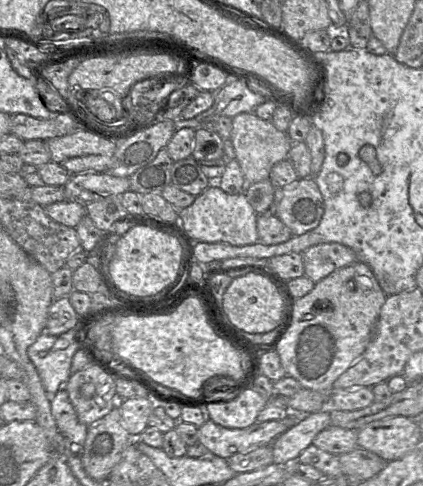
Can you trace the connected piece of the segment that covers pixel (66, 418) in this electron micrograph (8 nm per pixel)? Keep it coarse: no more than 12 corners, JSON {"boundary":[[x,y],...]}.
{"boundary":[[63,387],[51,396],[58,430],[69,455],[80,455],[88,425],[79,421]]}

